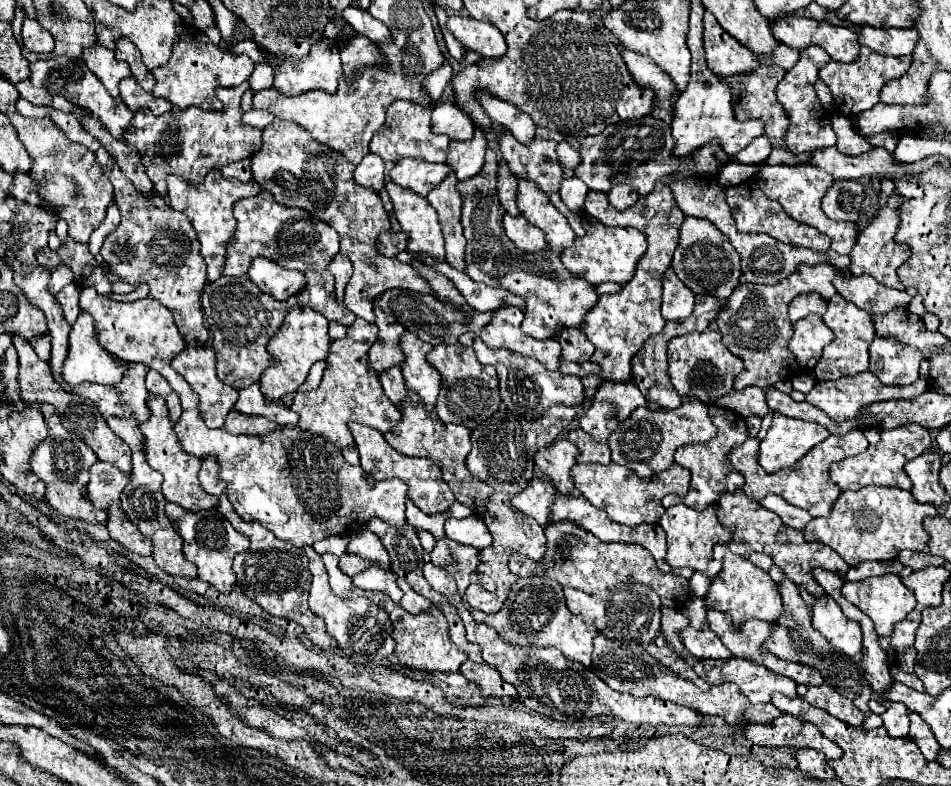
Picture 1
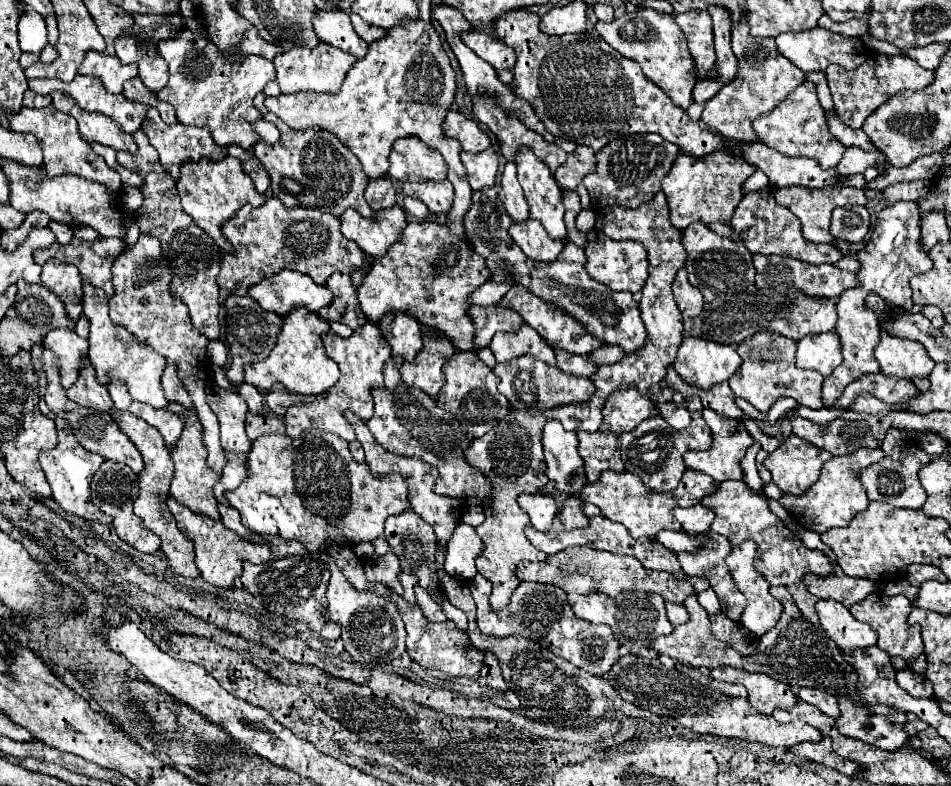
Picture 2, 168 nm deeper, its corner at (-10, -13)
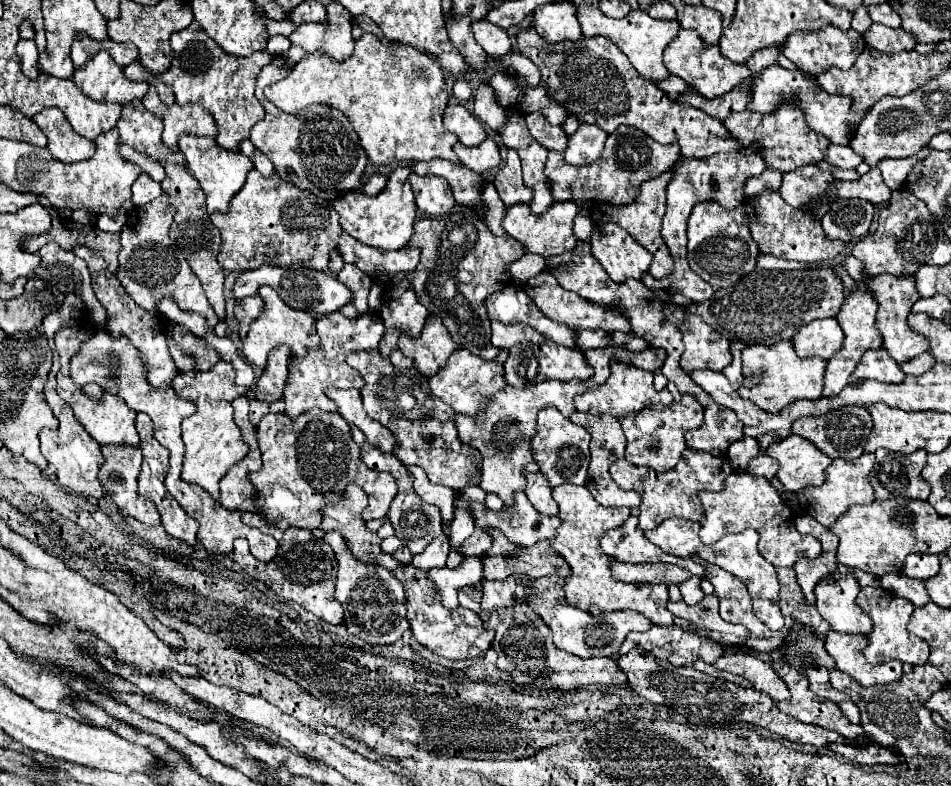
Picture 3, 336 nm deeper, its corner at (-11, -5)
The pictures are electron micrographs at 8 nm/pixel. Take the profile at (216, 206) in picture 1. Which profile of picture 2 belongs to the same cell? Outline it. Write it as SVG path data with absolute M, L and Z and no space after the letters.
M224 156L222 160L188 160L180 168L178 178L178 194L182 198L182 208L194 218L194 222L214 238L214 242L222 248L222 252L232 252L228 240L222 236L222 222L234 216L242 204L249 203L254 207L264 204L266 196L256 192L252 178L242 170L242 162L232 156Z

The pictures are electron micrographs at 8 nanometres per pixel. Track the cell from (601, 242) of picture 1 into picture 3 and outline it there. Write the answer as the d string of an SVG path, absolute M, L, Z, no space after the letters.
M617 224L595 226L591 246L595 258L601 262L613 282L641 278L653 260L653 256Z

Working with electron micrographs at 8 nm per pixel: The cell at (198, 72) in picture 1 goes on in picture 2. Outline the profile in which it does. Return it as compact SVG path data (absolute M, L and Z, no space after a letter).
M186 28L176 38L158 44L158 50L170 68L170 80L156 96L174 106L182 124L208 126L216 144L238 144L248 150L260 138L252 128L252 122L260 118L252 100L264 90L266 82L274 80L274 64L260 56L246 56L246 60L234 64L232 60L222 58L222 52L218 52L212 42L202 42L200 50L200 38L200 34Z

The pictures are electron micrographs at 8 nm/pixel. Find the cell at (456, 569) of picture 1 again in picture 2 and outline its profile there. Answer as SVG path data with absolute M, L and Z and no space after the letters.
M476 574L466 584L478 606L478 612L476 612L478 628L480 628L480 632L484 632L488 636L510 636L510 634L522 634L526 638L534 636L534 640L546 642L546 646L554 654L558 654L560 658L564 658L568 662L574 662L578 668L594 674L594 676L606 674L612 668L612 664L616 664L620 658L620 652L618 652L620 644L614 638L614 632L608 626L588 624L588 622L576 618L566 600L566 594L556 586L538 584L538 582L522 582L522 604L516 604L516 612L502 612L502 610L492 610L492 606L490 606L492 584L484 576Z

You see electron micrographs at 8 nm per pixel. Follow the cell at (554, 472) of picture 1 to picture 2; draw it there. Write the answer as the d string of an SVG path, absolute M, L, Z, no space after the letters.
M550 420L544 424L544 430L542 430L542 448L544 448L544 464L546 464L548 480L556 484L558 492L578 496L586 484L586 474L584 474L584 462L578 454L576 432L566 432L560 420Z

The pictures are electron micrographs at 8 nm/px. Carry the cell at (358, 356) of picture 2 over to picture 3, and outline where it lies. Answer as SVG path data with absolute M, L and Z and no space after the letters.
M331 312L331 314L319 316L315 326L317 326L317 334L321 338L319 350L317 352L307 352L305 360L291 360L289 362L289 378L287 378L287 384L285 384L283 402L285 402L285 414L291 420L295 420L297 416L301 416L303 412L307 412L311 408L321 408L325 412L337 412L335 402L325 396L327 388L363 390L365 382L363 382L361 374L355 372L351 366L347 366L345 358L351 352L377 350L381 338L385 334L383 322L379 320L377 314L363 314L355 320L349 320L339 312Z

